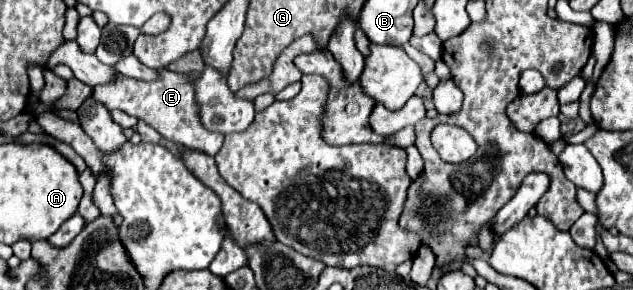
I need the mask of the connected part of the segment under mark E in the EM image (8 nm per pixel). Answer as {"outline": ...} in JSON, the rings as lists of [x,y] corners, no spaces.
{"outline":[[[159,68],[157,74],[159,76],[151,82],[117,74],[109,84],[93,88],[93,100],[101,102],[107,110],[123,110],[129,116],[145,120],[161,136],[175,144],[201,148],[201,152],[215,156],[223,144],[223,134],[211,132],[201,124],[199,102],[195,100],[195,80],[201,76],[201,72],[173,72],[169,68]]]}

